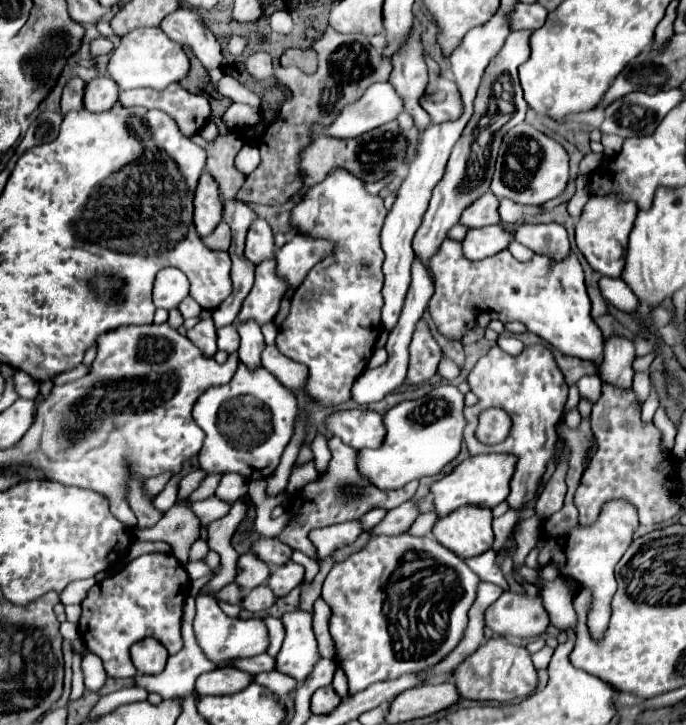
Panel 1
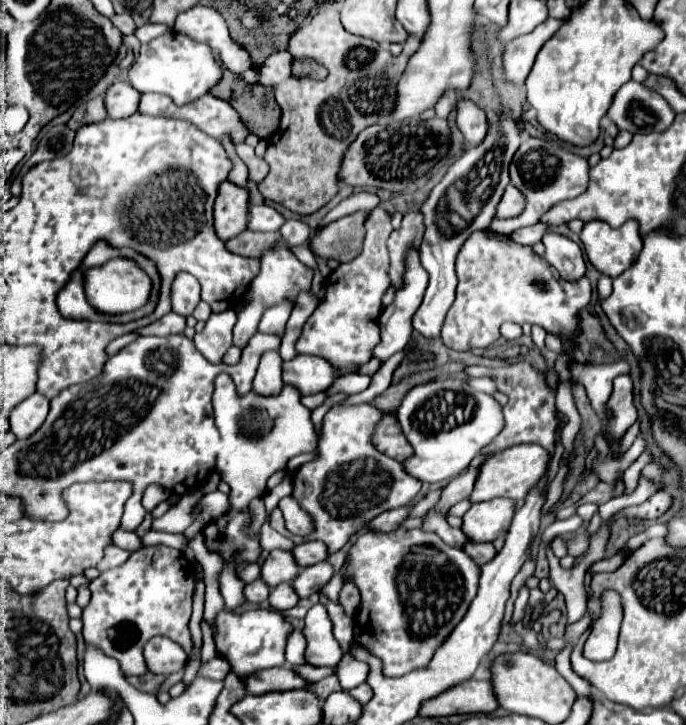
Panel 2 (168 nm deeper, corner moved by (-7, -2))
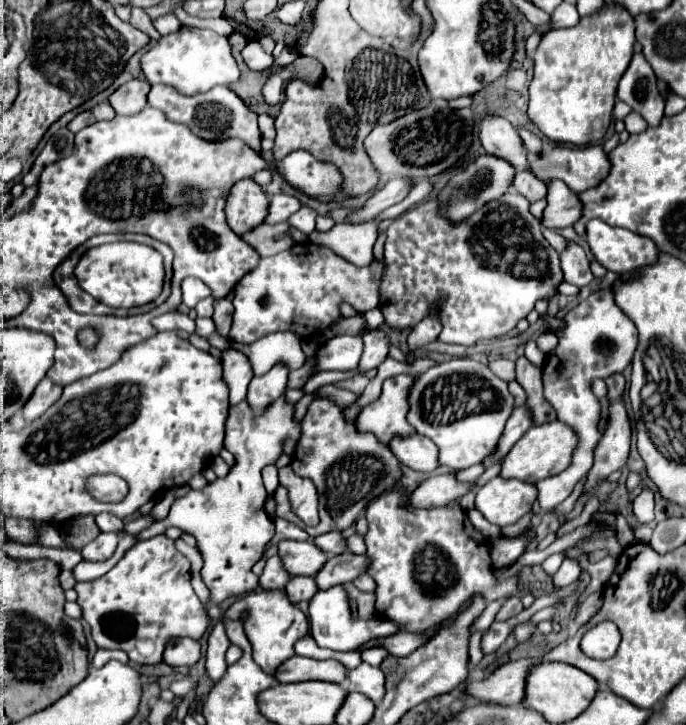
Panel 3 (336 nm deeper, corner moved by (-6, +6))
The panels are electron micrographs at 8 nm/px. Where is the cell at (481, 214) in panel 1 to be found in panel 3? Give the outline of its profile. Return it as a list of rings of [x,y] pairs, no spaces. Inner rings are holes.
[[[519,172],[513,180],[513,190],[529,202],[537,202],[547,196],[547,186],[541,180],[537,180],[531,172]]]

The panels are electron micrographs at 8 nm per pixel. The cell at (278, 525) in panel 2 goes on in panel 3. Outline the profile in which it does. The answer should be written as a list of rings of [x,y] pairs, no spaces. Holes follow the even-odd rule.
[[[319,398],[313,400],[307,408],[307,414],[301,420],[303,438],[297,444],[291,468],[295,474],[303,478],[311,478],[313,484],[317,484],[319,490],[319,516],[321,522],[317,526],[305,526],[299,518],[291,514],[291,505],[287,489],[279,485],[274,492],[277,503],[276,516],[287,522],[293,522],[301,530],[305,530],[311,538],[325,534],[325,532],[343,532],[349,528],[361,510],[367,508],[367,504],[375,498],[379,498],[383,492],[397,488],[403,472],[399,460],[393,456],[389,446],[385,442],[379,442],[375,434],[359,432],[357,418],[347,420],[345,418],[347,406],[335,404],[331,398]]]

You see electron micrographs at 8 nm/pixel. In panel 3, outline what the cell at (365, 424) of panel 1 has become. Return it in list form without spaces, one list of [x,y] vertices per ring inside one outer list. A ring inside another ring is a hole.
[[[419,434],[393,436],[389,442],[389,448],[403,466],[409,466],[413,470],[431,472],[439,466],[437,464],[437,446]]]

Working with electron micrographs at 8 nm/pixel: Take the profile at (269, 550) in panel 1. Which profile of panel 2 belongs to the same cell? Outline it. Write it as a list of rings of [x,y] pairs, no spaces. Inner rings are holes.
[[[304,542],[292,550],[296,560],[300,560],[300,566],[318,564],[328,558],[328,546],[324,542]]]

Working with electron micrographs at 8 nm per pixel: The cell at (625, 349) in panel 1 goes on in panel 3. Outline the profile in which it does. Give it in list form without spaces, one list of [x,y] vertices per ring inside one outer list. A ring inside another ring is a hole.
[[[611,374],[607,380],[609,398],[609,418],[603,436],[595,448],[595,462],[589,470],[585,492],[591,492],[599,482],[603,482],[611,472],[625,466],[631,444],[631,422],[623,402],[625,378],[623,374]]]

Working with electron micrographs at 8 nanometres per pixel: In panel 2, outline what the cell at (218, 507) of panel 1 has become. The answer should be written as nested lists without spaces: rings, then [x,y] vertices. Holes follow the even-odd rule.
[[[200,490],[190,492],[190,494],[184,494],[178,500],[178,504],[174,504],[162,518],[152,520],[152,530],[172,532],[172,534],[184,532],[192,524],[192,510],[194,510],[194,504],[200,498],[202,498],[202,492]]]

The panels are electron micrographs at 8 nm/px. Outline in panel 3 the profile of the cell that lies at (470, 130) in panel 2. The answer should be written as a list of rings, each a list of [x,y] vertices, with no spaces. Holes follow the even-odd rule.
[[[485,114],[479,120],[479,140],[485,152],[511,162],[517,170],[527,168],[527,156],[521,148],[521,138],[515,126],[495,114]]]

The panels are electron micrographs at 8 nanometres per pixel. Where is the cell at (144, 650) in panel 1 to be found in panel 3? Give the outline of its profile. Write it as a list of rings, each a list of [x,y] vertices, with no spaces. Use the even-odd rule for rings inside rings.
[[[193,638],[171,640],[163,652],[163,662],[169,666],[193,666],[199,660],[199,642]]]

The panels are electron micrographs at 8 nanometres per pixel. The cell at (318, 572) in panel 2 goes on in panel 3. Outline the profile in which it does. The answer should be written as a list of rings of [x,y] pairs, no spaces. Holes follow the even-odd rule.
[[[351,552],[329,556],[327,564],[323,564],[323,568],[315,574],[315,584],[319,590],[327,590],[331,586],[351,582],[365,572],[365,566],[367,566],[367,558],[355,556]]]

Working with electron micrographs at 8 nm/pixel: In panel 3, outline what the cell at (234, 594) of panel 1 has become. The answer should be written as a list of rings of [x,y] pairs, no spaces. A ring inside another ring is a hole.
[[[271,556],[265,564],[263,574],[259,576],[259,586],[263,590],[281,590],[289,580],[289,574],[281,568],[281,562],[277,556]]]

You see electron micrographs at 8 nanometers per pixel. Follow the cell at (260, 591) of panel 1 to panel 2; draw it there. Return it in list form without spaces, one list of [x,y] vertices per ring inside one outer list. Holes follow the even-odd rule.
[[[278,584],[276,588],[272,588],[272,596],[268,598],[268,602],[276,608],[276,610],[288,610],[294,608],[298,604],[300,596],[296,594],[296,590],[292,588],[292,584]]]

